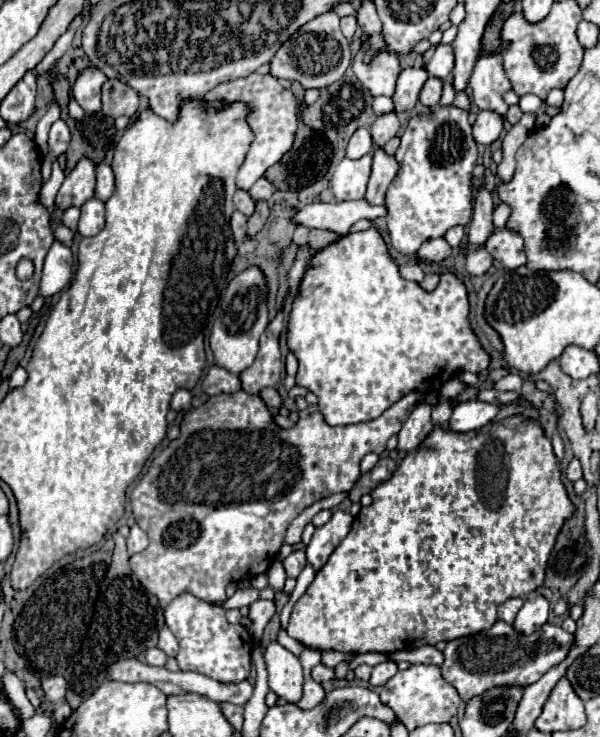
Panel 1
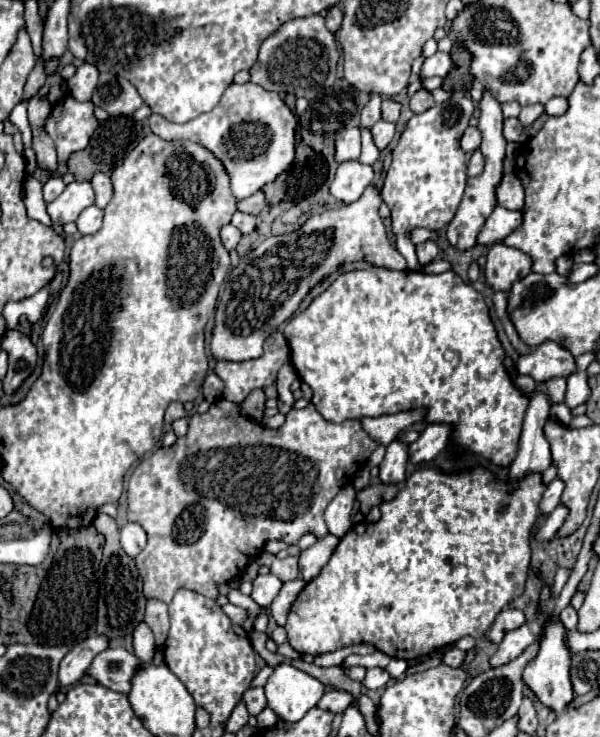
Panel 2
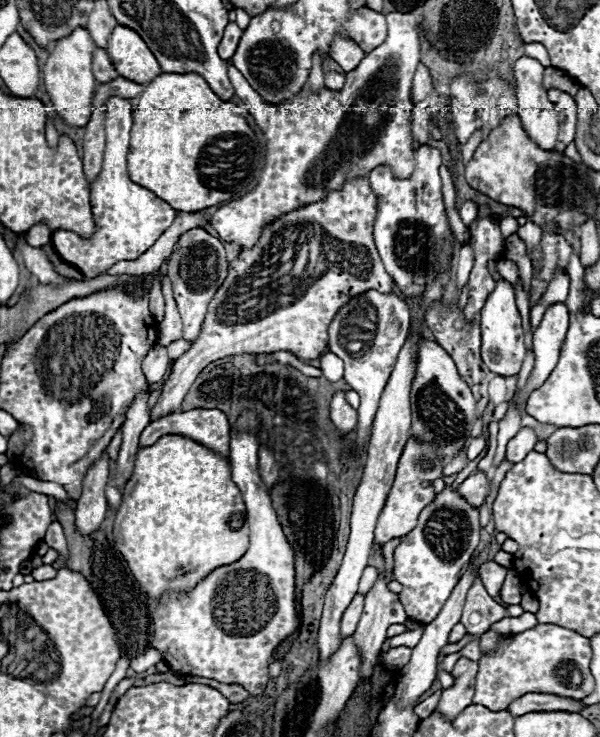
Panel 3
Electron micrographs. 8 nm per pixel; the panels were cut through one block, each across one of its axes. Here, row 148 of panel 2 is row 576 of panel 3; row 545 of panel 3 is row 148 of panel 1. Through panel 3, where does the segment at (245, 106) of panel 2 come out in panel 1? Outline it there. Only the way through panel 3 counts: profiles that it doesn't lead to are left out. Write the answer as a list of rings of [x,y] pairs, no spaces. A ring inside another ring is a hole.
[[[250,74],[246,78],[238,78],[238,80],[232,80],[232,82],[226,82],[226,84],[220,84],[216,88],[212,88],[208,94],[206,94],[206,100],[210,100],[212,104],[220,104],[222,100],[228,100],[228,102],[234,102],[234,100],[242,100],[246,102],[252,112],[248,114],[248,124],[250,128],[254,130],[256,138],[254,142],[250,144],[250,152],[246,154],[246,160],[244,164],[240,166],[238,170],[238,178],[236,178],[236,184],[238,188],[242,190],[250,190],[250,186],[260,178],[264,176],[264,172],[276,164],[290,148],[292,148],[292,142],[294,142],[294,132],[296,132],[296,124],[298,124],[298,100],[294,98],[292,90],[284,88],[278,78],[266,74],[266,76],[260,76],[260,74]]]

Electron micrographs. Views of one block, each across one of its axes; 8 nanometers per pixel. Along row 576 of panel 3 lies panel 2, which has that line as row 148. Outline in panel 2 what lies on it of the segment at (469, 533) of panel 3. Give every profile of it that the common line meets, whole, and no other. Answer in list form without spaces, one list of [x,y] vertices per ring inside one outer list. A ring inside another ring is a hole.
[[[462,92],[422,114],[414,114],[408,120],[408,128],[400,136],[396,148],[392,150],[392,166],[386,174],[382,200],[392,210],[392,230],[396,234],[396,248],[406,258],[408,270],[422,270],[416,258],[416,248],[410,242],[412,228],[440,230],[444,228],[464,196],[464,186],[468,178],[466,158],[460,148],[460,136],[468,128],[468,120],[474,112],[474,102]]]

